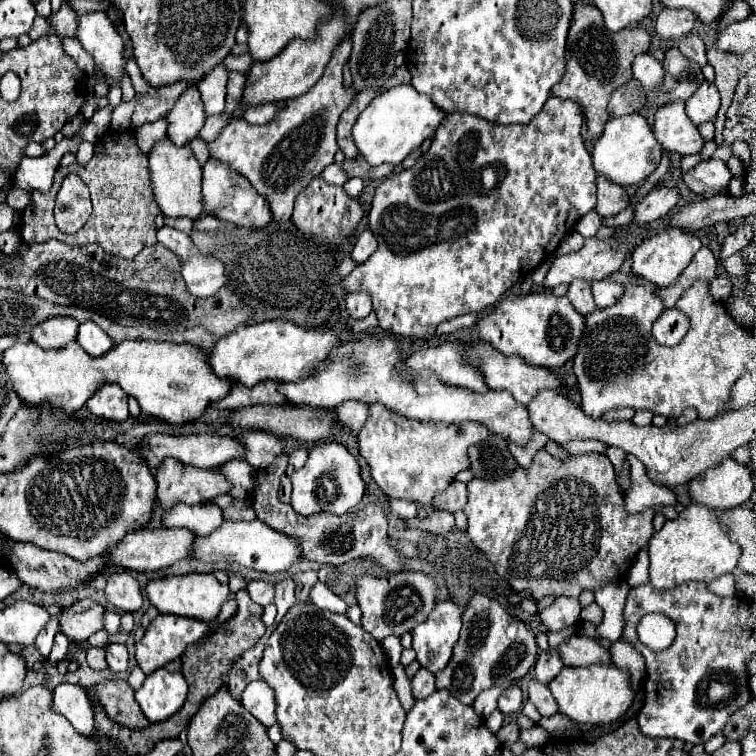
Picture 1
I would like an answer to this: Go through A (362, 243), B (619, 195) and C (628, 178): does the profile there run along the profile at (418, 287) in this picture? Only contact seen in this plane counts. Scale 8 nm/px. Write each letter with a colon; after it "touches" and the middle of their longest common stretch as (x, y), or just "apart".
A: touches (375, 248)
B: touches (595, 193)
C: touches (592, 163)

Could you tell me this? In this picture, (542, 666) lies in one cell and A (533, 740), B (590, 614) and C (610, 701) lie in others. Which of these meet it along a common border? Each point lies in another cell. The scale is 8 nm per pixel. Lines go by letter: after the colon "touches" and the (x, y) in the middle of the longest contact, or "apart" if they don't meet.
A: apart
B: apart
C: touches (556, 675)

